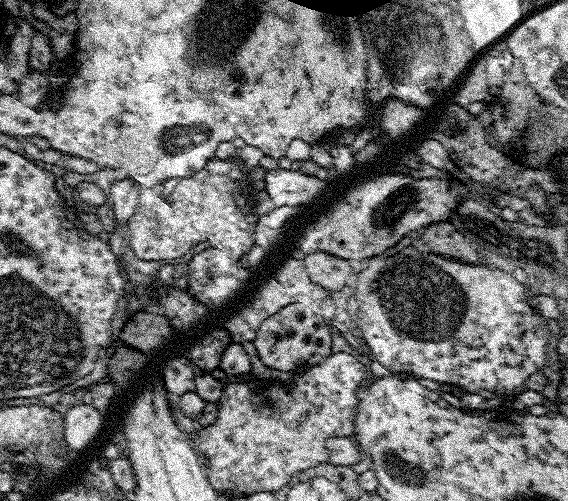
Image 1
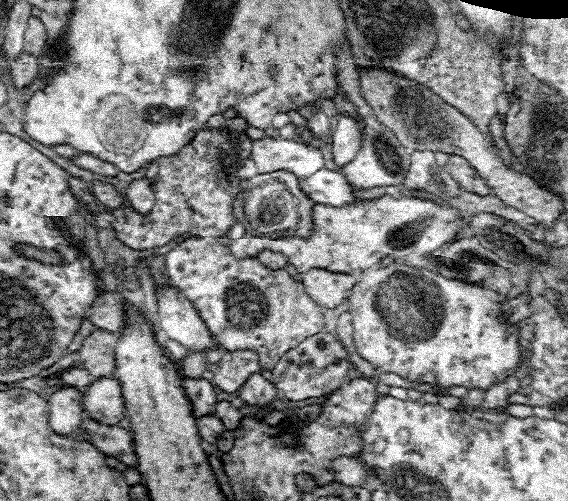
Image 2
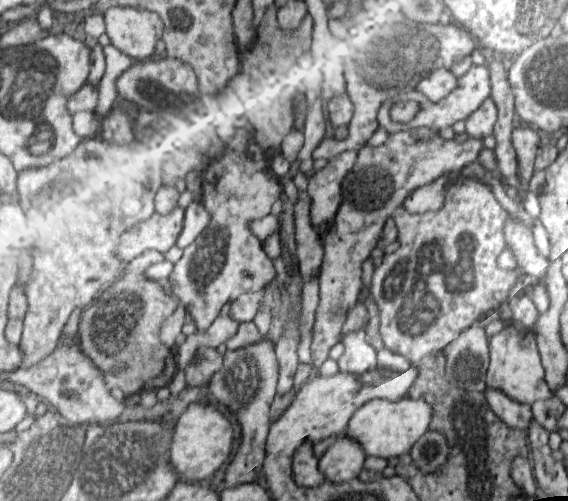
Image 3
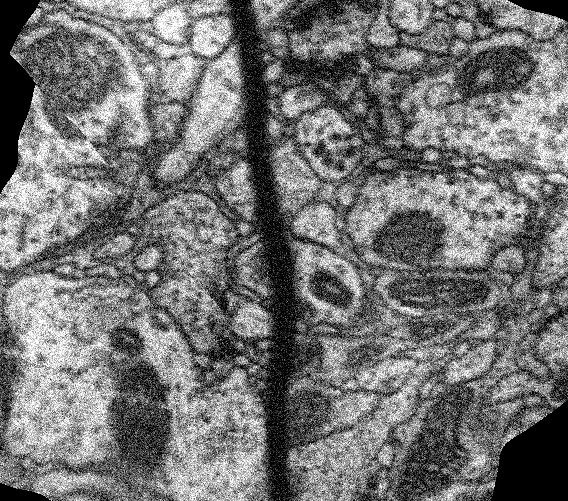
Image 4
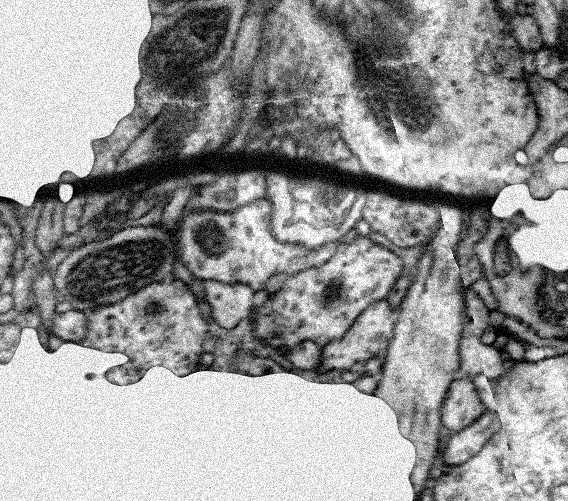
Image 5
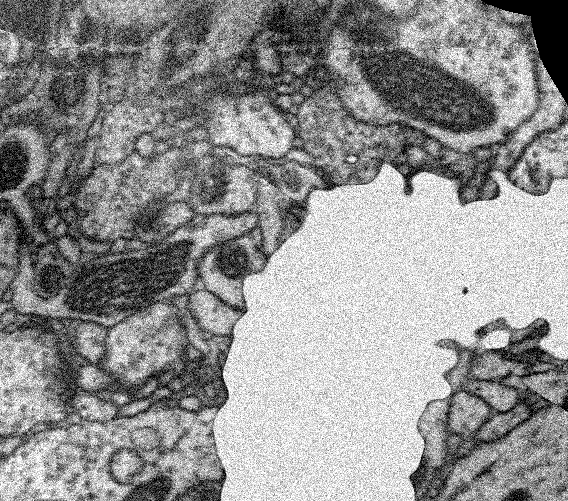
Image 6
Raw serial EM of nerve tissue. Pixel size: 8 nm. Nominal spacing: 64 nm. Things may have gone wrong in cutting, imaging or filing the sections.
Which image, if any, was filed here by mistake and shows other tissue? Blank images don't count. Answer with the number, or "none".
3

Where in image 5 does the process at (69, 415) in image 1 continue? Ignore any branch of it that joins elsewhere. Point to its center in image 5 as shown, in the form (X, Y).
(489, 364)

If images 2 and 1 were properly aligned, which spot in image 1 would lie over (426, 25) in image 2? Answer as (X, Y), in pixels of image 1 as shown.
(437, 43)

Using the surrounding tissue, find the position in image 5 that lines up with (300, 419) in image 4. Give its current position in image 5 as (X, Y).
(163, 148)

